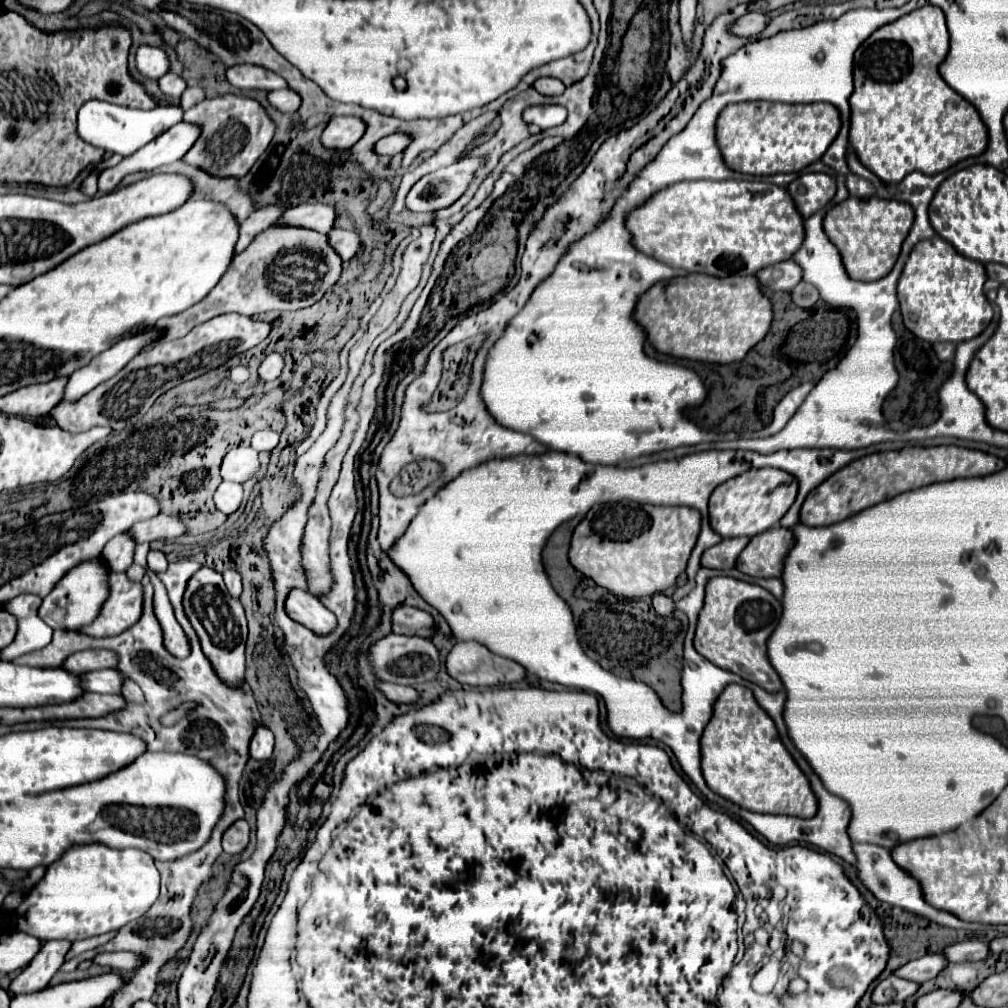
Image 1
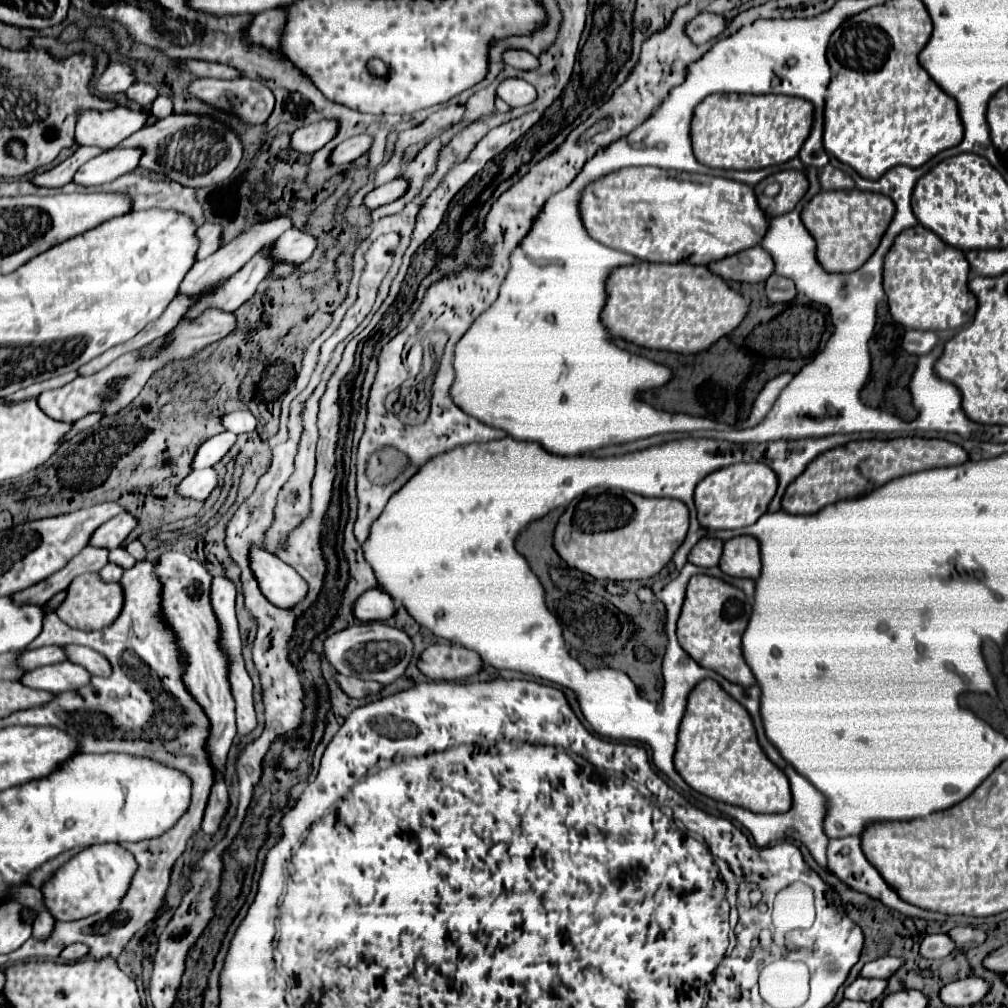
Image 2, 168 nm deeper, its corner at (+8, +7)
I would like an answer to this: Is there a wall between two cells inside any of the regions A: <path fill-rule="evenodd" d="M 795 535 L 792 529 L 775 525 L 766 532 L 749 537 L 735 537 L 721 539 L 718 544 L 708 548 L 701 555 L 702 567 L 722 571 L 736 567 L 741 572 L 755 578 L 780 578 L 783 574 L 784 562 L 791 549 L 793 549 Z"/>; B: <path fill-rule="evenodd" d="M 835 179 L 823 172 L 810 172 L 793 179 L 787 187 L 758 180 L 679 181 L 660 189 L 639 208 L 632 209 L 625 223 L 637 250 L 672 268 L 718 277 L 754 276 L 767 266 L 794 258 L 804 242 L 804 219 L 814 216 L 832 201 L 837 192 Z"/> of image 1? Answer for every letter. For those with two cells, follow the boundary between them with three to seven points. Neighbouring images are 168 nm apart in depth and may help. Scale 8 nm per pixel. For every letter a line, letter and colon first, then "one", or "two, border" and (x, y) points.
A: two, border (750, 539), (738, 554), (736, 566)
B: two, border (786, 187), (799, 213), (804, 218)

